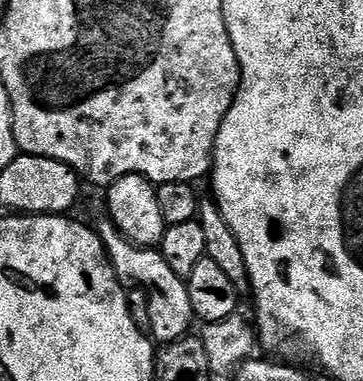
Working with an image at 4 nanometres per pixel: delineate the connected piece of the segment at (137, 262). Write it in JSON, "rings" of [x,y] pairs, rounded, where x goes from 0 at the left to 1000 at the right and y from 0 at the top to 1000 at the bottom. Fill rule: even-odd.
{"rings":[[[284,575],[284,583],[267,591],[267,601],[284,625],[284,640],[295,648],[295,677],[306,682],[306,698],[317,703],[328,735],[353,751],[375,748],[377,756],[405,766],[405,843],[416,850],[413,882],[438,900],[493,895],[501,885],[518,882],[529,871],[526,843],[540,840],[540,827],[532,795],[521,795],[512,735],[493,727],[488,711],[466,701],[466,690],[455,690],[449,667],[435,651],[391,654],[386,643],[369,643],[320,601],[306,577]]]}

